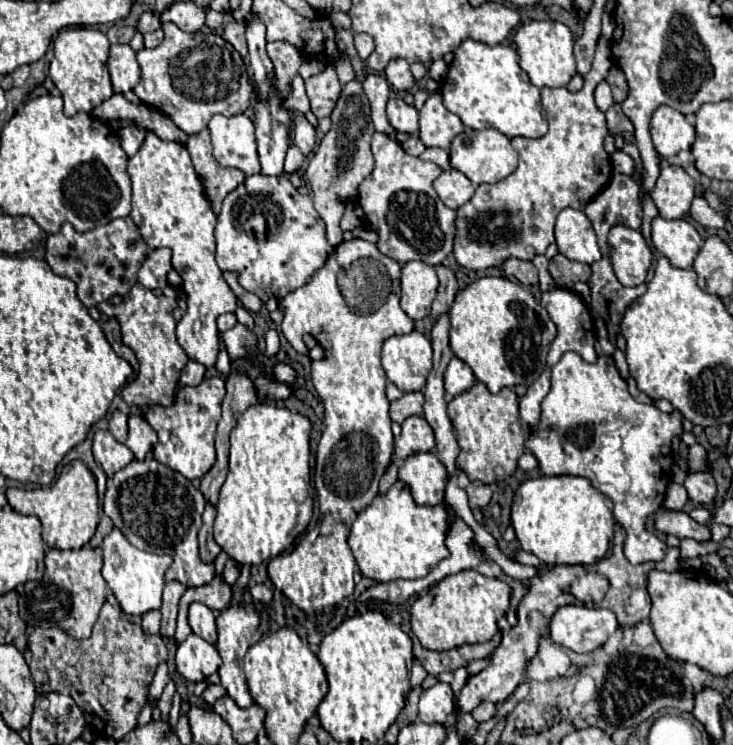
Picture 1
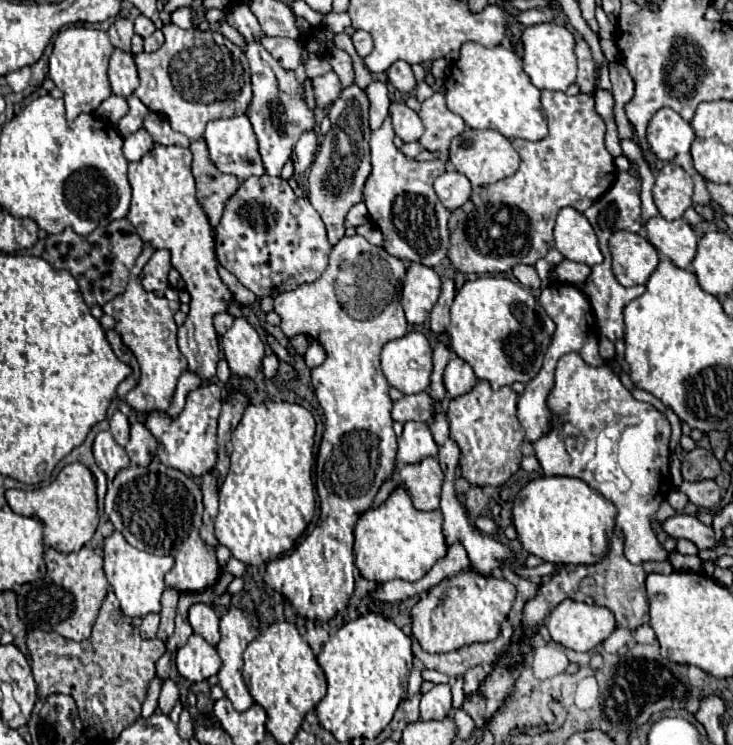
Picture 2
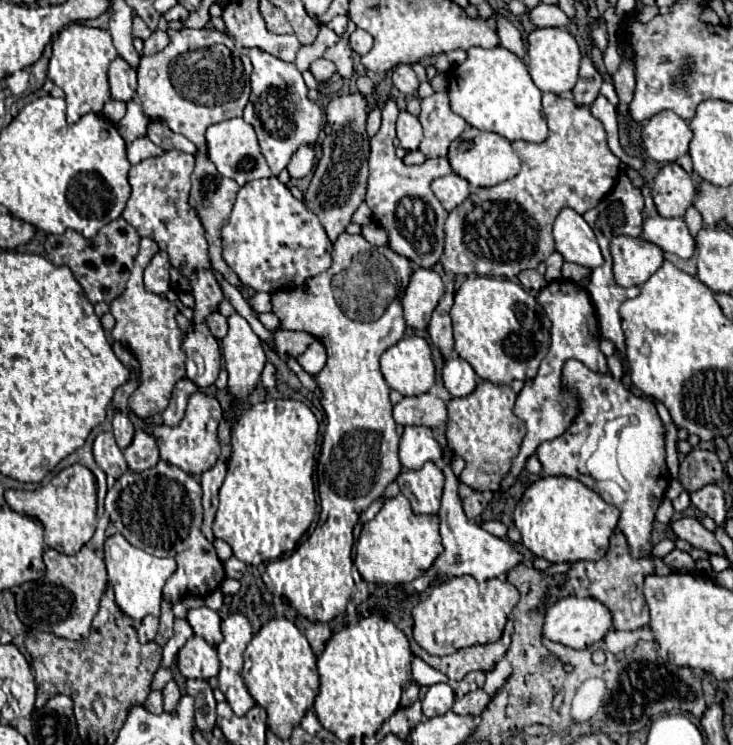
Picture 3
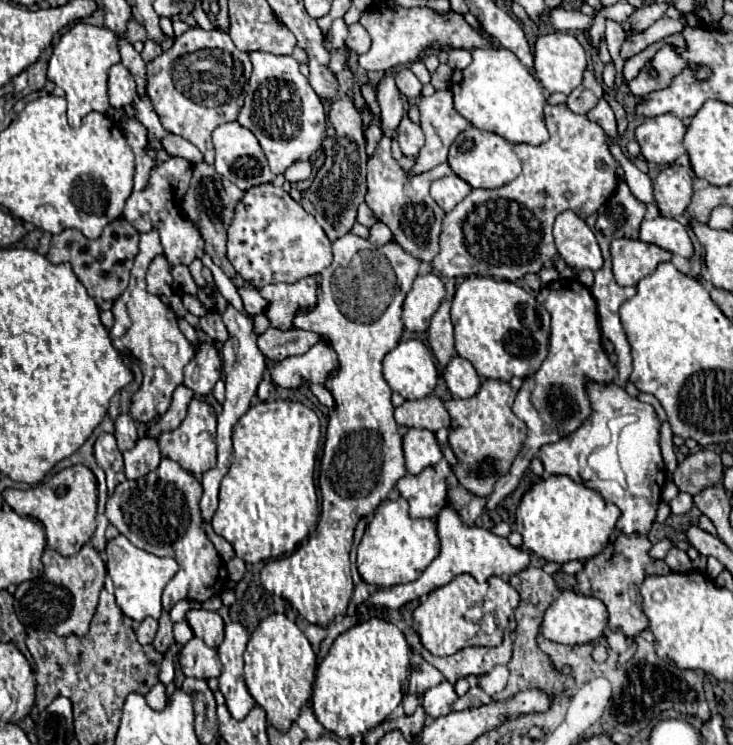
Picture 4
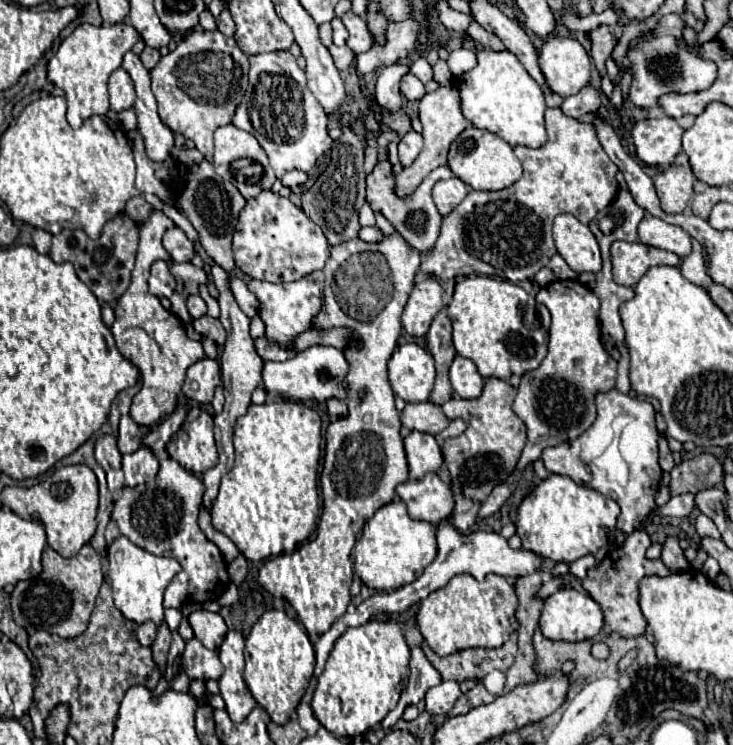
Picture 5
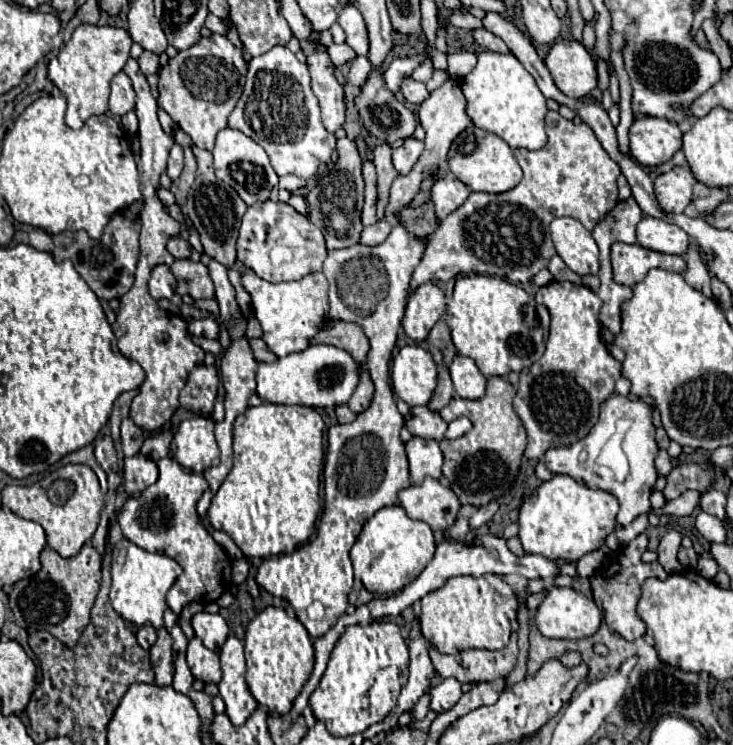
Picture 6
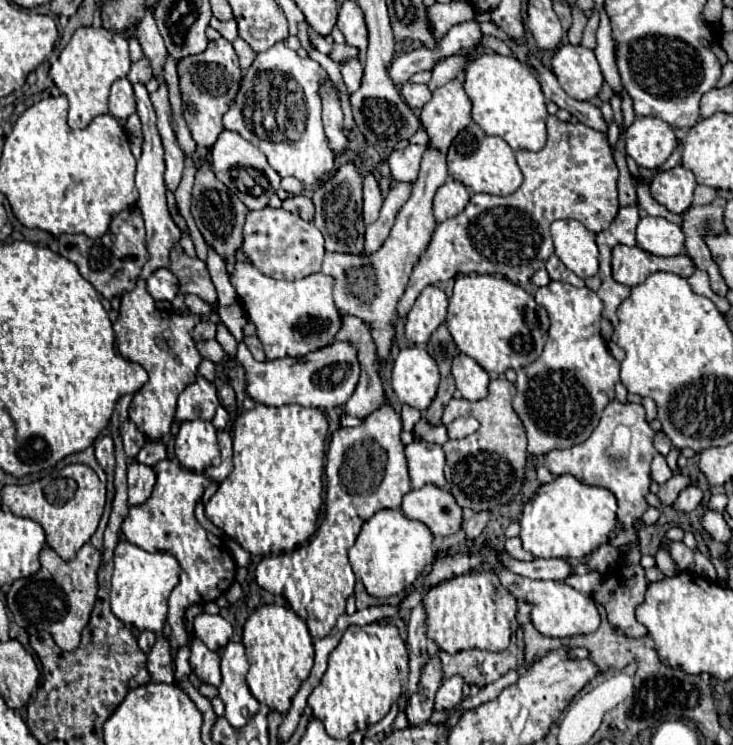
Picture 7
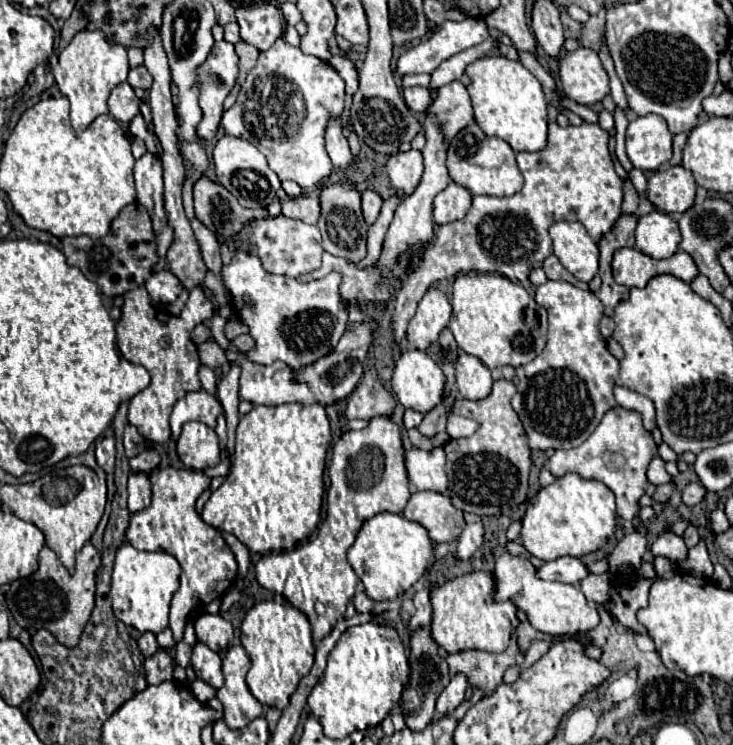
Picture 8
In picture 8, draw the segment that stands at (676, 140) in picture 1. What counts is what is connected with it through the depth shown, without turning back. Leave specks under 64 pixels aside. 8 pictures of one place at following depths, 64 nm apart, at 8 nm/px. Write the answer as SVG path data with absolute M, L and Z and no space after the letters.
M656 114L634 118L626 130L626 152L630 162L644 172L666 164L672 158L672 134L664 118Z

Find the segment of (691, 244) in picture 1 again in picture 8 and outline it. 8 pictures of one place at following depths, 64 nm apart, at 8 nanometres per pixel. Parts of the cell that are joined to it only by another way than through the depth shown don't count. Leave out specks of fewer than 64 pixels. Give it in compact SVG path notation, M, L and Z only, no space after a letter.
M650 212L638 218L636 248L656 260L676 254L680 244L678 222L664 212Z

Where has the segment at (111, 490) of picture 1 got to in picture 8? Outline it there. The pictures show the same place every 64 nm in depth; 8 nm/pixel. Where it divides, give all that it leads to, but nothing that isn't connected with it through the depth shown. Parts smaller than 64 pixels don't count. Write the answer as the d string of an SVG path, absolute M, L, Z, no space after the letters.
M164 466L150 472L150 482L152 504L140 512L130 514L126 540L138 550L162 550L180 562L180 588L174 592L170 602L170 628L174 632L174 642L180 642L184 638L188 614L220 598L234 582L238 564L222 536L212 526L208 526L194 508L198 496L210 486L210 480L204 476L204 472Z

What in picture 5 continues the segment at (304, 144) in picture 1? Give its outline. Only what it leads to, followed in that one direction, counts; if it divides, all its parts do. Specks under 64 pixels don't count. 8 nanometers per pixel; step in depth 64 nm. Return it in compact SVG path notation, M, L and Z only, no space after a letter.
M292 170L292 172L286 172L282 176L282 184L292 188L292 186L298 186L298 184L304 184L308 180L308 172L300 172L300 170Z

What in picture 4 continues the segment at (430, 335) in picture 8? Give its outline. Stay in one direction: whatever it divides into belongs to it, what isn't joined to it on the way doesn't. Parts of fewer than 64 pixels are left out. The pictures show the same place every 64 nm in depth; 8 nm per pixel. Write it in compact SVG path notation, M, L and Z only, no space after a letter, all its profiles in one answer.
M428 272L416 276L412 290L406 294L404 300L402 310L404 326L412 332L424 332L442 300L444 300L444 284L436 274Z

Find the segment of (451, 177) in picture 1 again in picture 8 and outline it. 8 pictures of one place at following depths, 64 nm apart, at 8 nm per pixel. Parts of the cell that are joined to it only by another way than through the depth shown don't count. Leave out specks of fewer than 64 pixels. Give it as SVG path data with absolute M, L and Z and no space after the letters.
M450 180L450 184L434 198L434 220L436 224L448 224L460 220L472 202L472 194Z

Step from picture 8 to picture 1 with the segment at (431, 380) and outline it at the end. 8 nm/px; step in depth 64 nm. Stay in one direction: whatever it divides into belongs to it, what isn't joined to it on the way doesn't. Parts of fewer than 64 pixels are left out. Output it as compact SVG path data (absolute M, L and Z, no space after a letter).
M418 330L390 336L382 346L382 368L388 380L398 386L398 390L422 390L426 376L432 370L430 340Z

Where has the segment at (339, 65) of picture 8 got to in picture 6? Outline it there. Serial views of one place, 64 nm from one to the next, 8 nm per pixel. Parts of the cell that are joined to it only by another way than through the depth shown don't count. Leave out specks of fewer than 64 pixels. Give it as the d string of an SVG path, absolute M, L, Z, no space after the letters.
M356 56L356 60L350 66L350 72L348 72L350 74L350 82L354 86L362 86L368 80L370 70L372 70L372 64L370 64L368 56Z

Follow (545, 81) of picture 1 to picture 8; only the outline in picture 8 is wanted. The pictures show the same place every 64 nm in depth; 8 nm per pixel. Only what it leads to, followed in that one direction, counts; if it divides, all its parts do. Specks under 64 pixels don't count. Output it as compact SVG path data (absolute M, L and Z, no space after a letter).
M580 46L574 52L566 52L558 60L558 74L564 94L578 104L592 106L610 92L600 58L590 48Z

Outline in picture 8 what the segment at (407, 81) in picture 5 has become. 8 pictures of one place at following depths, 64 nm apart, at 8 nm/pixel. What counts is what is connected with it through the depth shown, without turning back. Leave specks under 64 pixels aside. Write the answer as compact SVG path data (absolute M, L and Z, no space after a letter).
M412 86L412 88L404 88L402 94L404 94L404 100L406 100L408 108L414 110L414 112L418 112L418 114L424 114L426 108L428 108L428 104L432 102L432 96L430 96L428 88Z

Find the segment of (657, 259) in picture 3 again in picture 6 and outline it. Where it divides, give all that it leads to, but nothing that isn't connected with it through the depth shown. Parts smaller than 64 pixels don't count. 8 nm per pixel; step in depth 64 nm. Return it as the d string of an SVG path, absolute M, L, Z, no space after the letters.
M616 242L612 246L612 270L614 270L614 280L618 284L634 286L646 276L646 272L650 268L684 272L686 262L682 256L654 252L654 250L648 250L640 244Z

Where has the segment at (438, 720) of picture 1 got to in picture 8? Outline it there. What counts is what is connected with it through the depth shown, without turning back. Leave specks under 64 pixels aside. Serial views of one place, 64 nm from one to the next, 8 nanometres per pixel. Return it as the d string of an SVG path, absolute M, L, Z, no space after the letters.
M456 674L450 684L444 688L444 692L438 696L438 702L436 702L436 710L440 714L448 714L452 710L456 710L456 706L464 700L464 692L468 688L468 682L466 682L466 676L464 674Z

